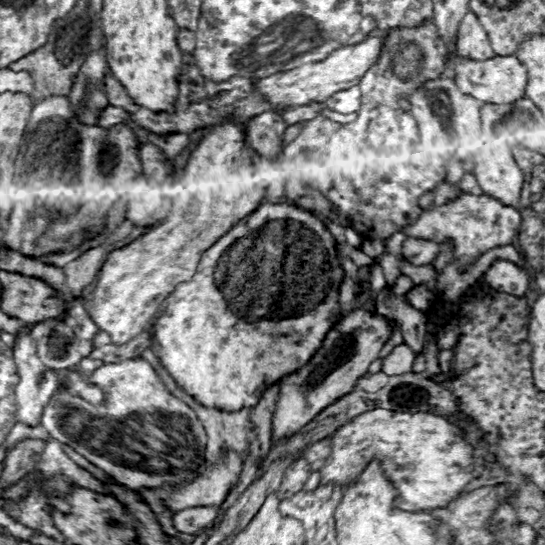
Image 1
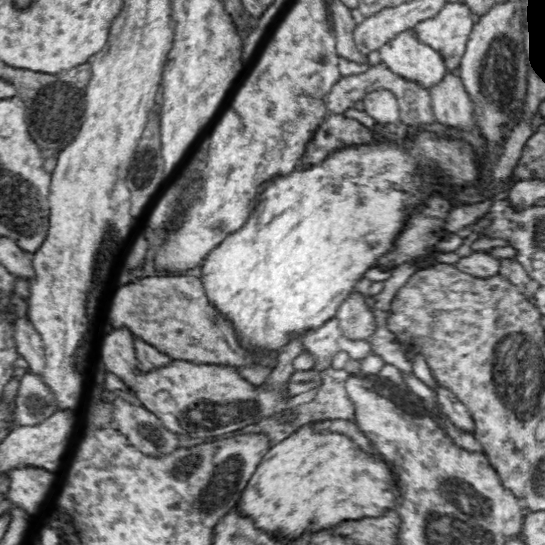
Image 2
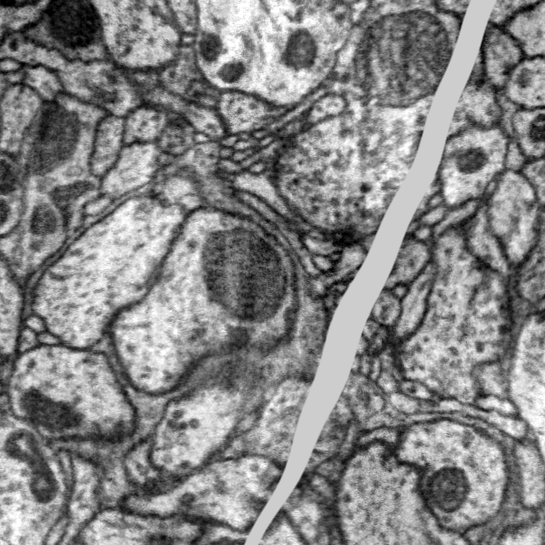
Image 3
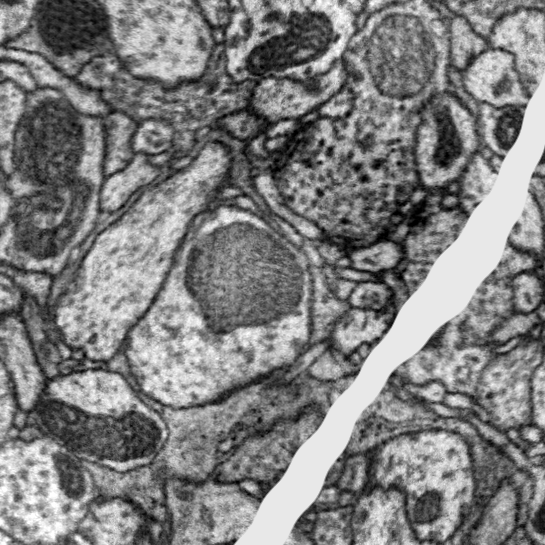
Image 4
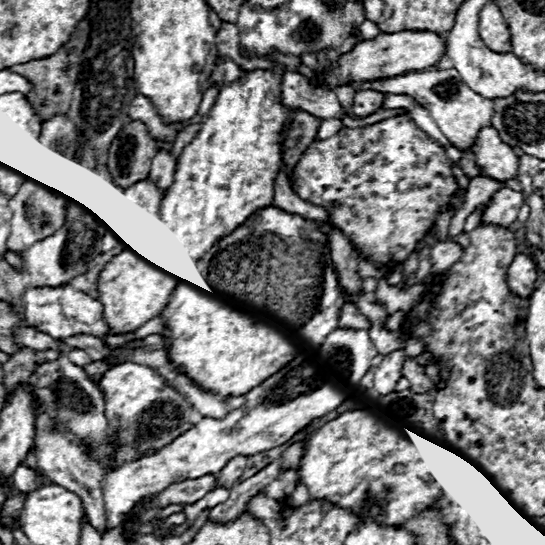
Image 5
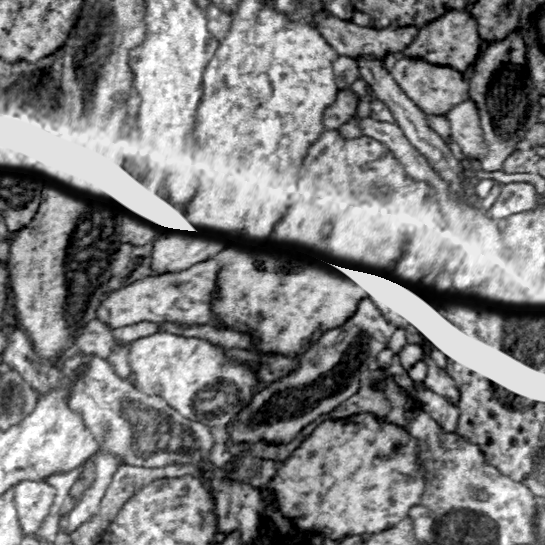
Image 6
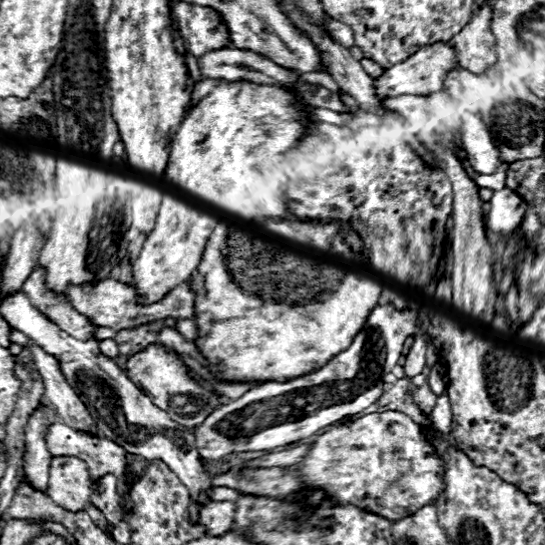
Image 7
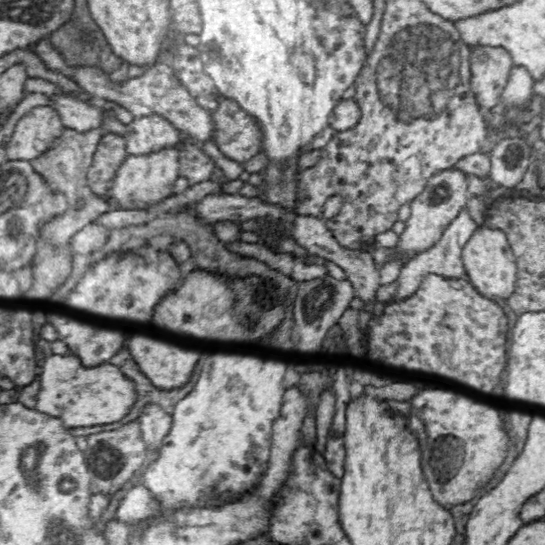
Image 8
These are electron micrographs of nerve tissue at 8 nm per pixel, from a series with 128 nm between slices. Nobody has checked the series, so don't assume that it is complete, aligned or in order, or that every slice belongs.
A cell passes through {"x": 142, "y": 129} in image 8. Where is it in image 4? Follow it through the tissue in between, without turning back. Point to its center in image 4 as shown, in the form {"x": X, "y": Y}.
{"x": 153, "y": 139}

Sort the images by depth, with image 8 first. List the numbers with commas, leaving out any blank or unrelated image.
8, 3, 4, 1, 5, 7, 6, 2

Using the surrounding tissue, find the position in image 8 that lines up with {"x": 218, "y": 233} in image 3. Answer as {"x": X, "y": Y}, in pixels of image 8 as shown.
{"x": 232, "y": 278}

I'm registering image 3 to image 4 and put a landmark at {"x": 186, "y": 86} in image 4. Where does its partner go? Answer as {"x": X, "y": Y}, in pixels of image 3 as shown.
{"x": 167, "y": 88}

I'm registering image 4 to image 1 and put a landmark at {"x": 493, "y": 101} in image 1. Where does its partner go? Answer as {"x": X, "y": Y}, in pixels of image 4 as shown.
{"x": 488, "y": 97}

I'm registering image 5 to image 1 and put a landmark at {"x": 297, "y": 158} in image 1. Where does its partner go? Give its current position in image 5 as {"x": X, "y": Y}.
{"x": 311, "y": 160}

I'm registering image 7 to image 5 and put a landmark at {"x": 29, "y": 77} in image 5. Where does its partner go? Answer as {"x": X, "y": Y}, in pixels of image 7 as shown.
{"x": 14, "y": 112}

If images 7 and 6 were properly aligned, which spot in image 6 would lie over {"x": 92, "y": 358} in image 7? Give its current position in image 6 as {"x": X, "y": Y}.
{"x": 86, "y": 366}

